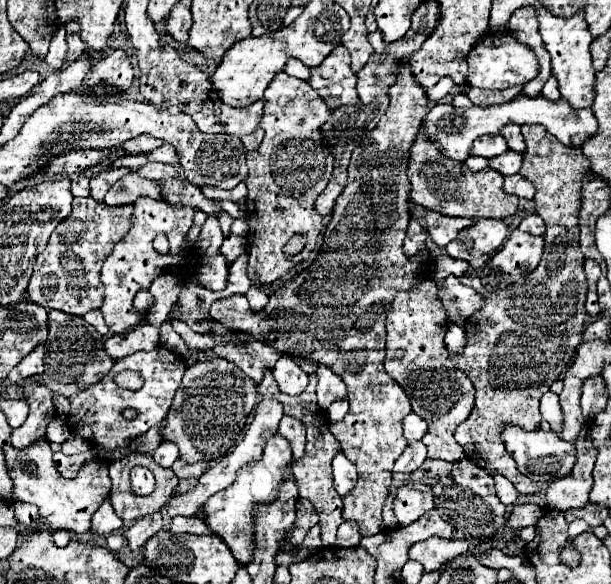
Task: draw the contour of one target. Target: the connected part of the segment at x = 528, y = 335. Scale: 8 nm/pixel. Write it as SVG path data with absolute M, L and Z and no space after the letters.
M521 125L521 135L527 147L519 173L537 189L533 203L547 227L543 235L545 251L539 267L525 279L485 297L485 307L465 321L465 351L461 357L451 353L451 359L475 387L475 407L455 429L457 443L477 467L507 477L521 495L529 495L537 491L537 483L517 471L517 463L501 443L501 423L517 423L527 431L537 429L541 421L541 395L565 373L577 345L583 341L583 325L587 323L587 279L583 271L585 257L579 247L577 213L583 201L583 179L591 177L593 171L579 147L565 147L545 127Z

